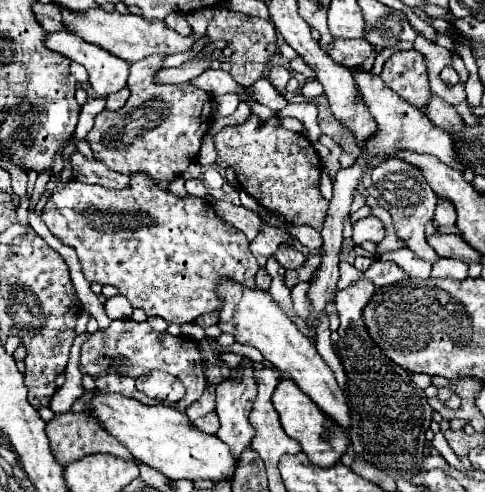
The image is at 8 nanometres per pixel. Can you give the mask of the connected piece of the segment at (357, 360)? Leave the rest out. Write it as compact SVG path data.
M360 277L356 283L352 283L346 289L338 291L336 309L340 313L340 341L338 341L338 355L346 371L346 397L350 405L352 415L352 431L350 441L352 449L358 457L366 459L368 463L374 463L378 469L386 471L388 475L416 475L422 469L422 451L424 451L424 433L432 423L432 407L428 405L428 399L424 391L414 385L408 371L392 363L382 349L374 347L374 341L370 339L364 323L362 323L362 307L366 307L370 293L374 293L374 283L368 277Z

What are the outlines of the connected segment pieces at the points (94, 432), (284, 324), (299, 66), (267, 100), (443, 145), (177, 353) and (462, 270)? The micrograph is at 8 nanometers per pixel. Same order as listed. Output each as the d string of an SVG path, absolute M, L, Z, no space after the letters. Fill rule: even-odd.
M64 413L64 415L54 415L48 425L46 425L46 435L50 439L52 445L52 453L56 457L56 461L66 467L72 461L78 461L86 455L92 453L110 453L122 459L130 459L134 461L134 457L126 451L126 447L122 447L122 443L118 443L112 435L106 435L106 431L102 431L102 427L98 427L98 423L94 419L90 419L86 413Z
M222 281L218 283L218 295L224 301L224 307L220 309L218 327L224 333L234 335L238 343L256 347L262 353L262 357L268 363L272 363L278 371L286 373L320 407L320 411L328 419L332 419L336 425L350 431L350 415L348 415L346 397L340 385L336 383L332 369L318 355L316 345L304 333L298 331L298 327L286 317L280 305L270 297L270 293L260 291L260 289L246 289L234 281Z
M294 57L294 59L290 61L290 67L292 67L292 71L302 73L306 79L316 79L316 73L302 61L302 57Z
M262 78L250 87L246 87L254 101L267 106L273 111L280 111L287 106L288 101L271 85L268 79Z
M358 67L352 73L354 73L358 89L360 89L360 93L366 101L366 107L374 115L374 119L378 123L378 129L380 129L380 135L376 135L374 143L370 143L370 147L364 151L366 155L388 157L390 153L394 153L398 149L408 149L408 151L414 151L414 153L430 153L430 155L442 159L446 165L464 171L462 163L458 163L458 159L454 159L452 135L434 127L434 123L418 107L406 103L406 99L402 99L390 87L386 87L386 83L380 77L372 75L370 71L360 71Z
M132 319L112 321L108 329L98 329L96 333L92 333L80 347L80 365L96 381L96 387L102 393L120 393L126 397L134 397L146 405L154 405L154 401L146 399L134 387L134 383L136 383L138 375L142 375L142 371L162 369L162 371L176 375L184 383L186 395L184 395L184 399L180 399L176 403L178 411L184 411L206 389L206 379L202 373L204 367L202 367L198 343L184 339L184 337L174 337L170 333L156 333L150 327L150 323L136 323Z
M440 257L432 265L430 277L434 277L434 279L456 279L456 281L462 281L462 279L468 277L468 265L464 261L458 261L458 259Z

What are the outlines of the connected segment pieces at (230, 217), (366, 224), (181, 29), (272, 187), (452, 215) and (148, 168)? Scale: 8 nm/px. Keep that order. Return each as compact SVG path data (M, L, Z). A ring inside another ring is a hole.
M216 201L212 207L222 219L226 219L226 223L234 223L234 227L244 231L249 242L256 239L258 229L260 229L260 217L254 211L244 209L244 207L236 207L228 201Z
M368 215L368 217L364 217L364 219L360 219L360 221L354 223L354 235L352 235L352 241L354 241L356 245L360 245L362 241L380 243L380 241L384 239L384 235L386 235L384 223L382 223L378 217Z
M170 13L170 15L164 17L164 23L166 23L170 29L174 29L176 33L180 33L180 35L190 35L190 33L192 33L192 31L190 31L190 25L188 25L188 21L186 21L186 17L184 17L184 13Z
M250 115L244 125L236 127L226 127L214 137L214 145L218 151L216 165L226 169L232 167L236 173L236 179L240 187L252 195L264 209L276 213L282 221L294 223L294 225L310 225L316 231L322 231L326 211L328 211L328 201L320 195L320 157L314 145L308 141L306 135L302 133L292 133L280 125L278 117L270 119L258 119L256 115Z
M438 197L438 205L436 205L434 219L436 219L442 227L454 225L454 221L456 221L456 209L454 209L454 205L452 205L448 199Z
M150 55L150 57L144 57L142 61L132 63L130 77L128 77L130 97L128 97L126 105L120 111L102 111L96 117L94 129L86 135L86 143L90 145L94 159L98 159L98 161L106 163L110 169L114 169L118 173L126 173L126 175L130 175L134 171L146 171L156 183L162 179L172 181L196 159L202 137L206 135L210 119L212 119L212 97L206 91L194 87L192 83L162 85L162 83L154 81L156 73L164 67L162 63L164 63L162 55Z

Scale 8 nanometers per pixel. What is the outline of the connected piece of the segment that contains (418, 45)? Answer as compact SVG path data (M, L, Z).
M418 35L412 45L414 45L414 49L416 49L418 53L426 55L424 59L426 59L426 67L428 67L428 77L430 77L430 79L438 77L440 71L452 63L450 51L446 51L444 47L436 45L436 43L428 41L428 39L424 39L422 35Z

